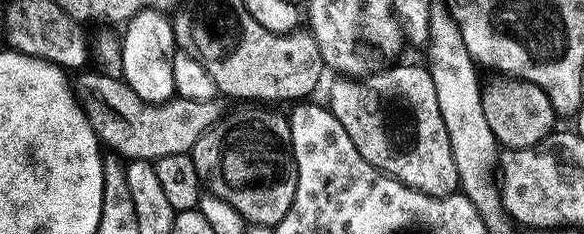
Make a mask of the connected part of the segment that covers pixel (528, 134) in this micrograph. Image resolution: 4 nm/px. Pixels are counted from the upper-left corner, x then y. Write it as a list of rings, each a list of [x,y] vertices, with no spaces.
[[[502,79],[494,90],[483,96],[484,119],[488,119],[488,127],[492,127],[492,135],[499,146],[506,149],[533,149],[541,145],[551,133],[555,132],[555,102],[541,89],[525,79]]]

